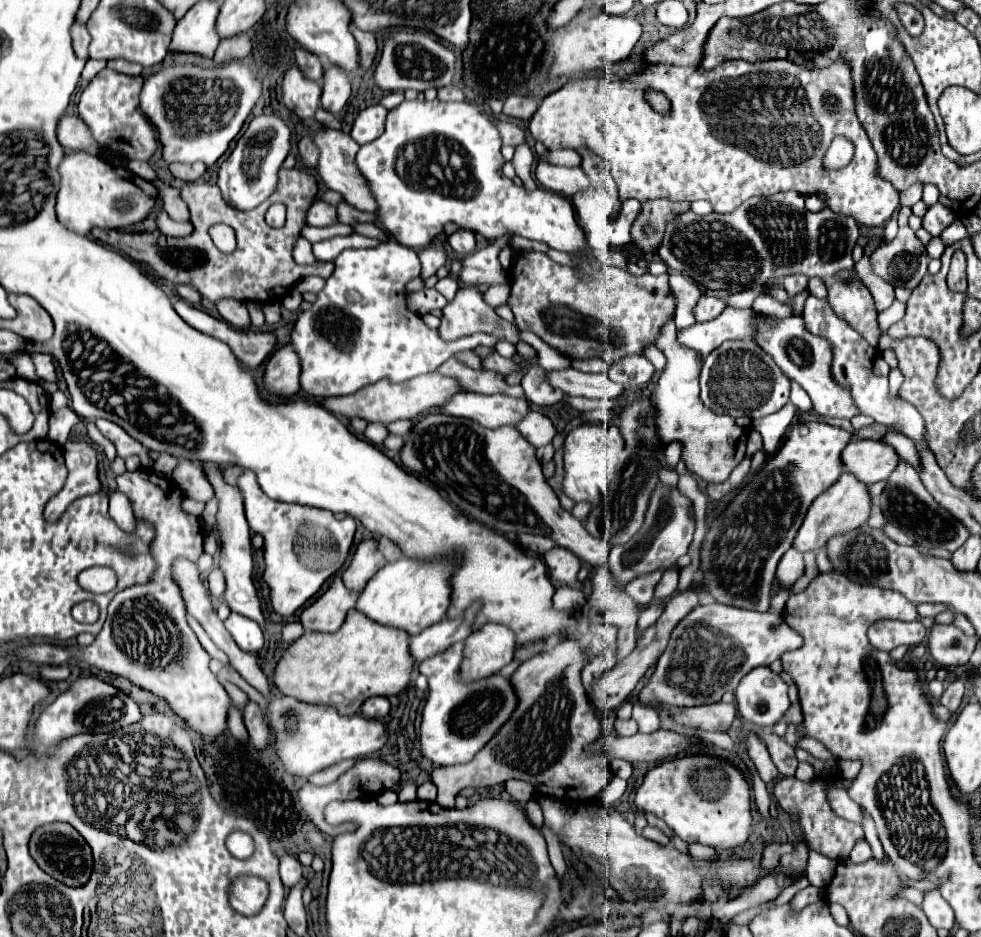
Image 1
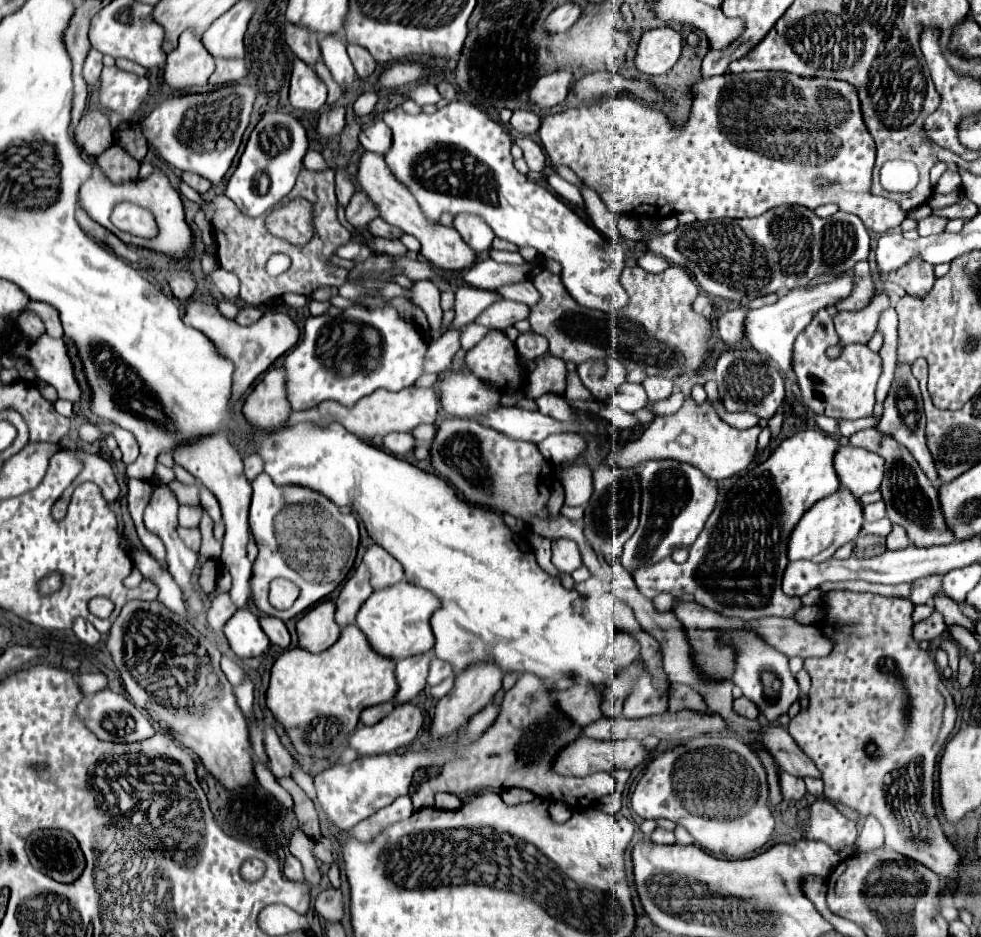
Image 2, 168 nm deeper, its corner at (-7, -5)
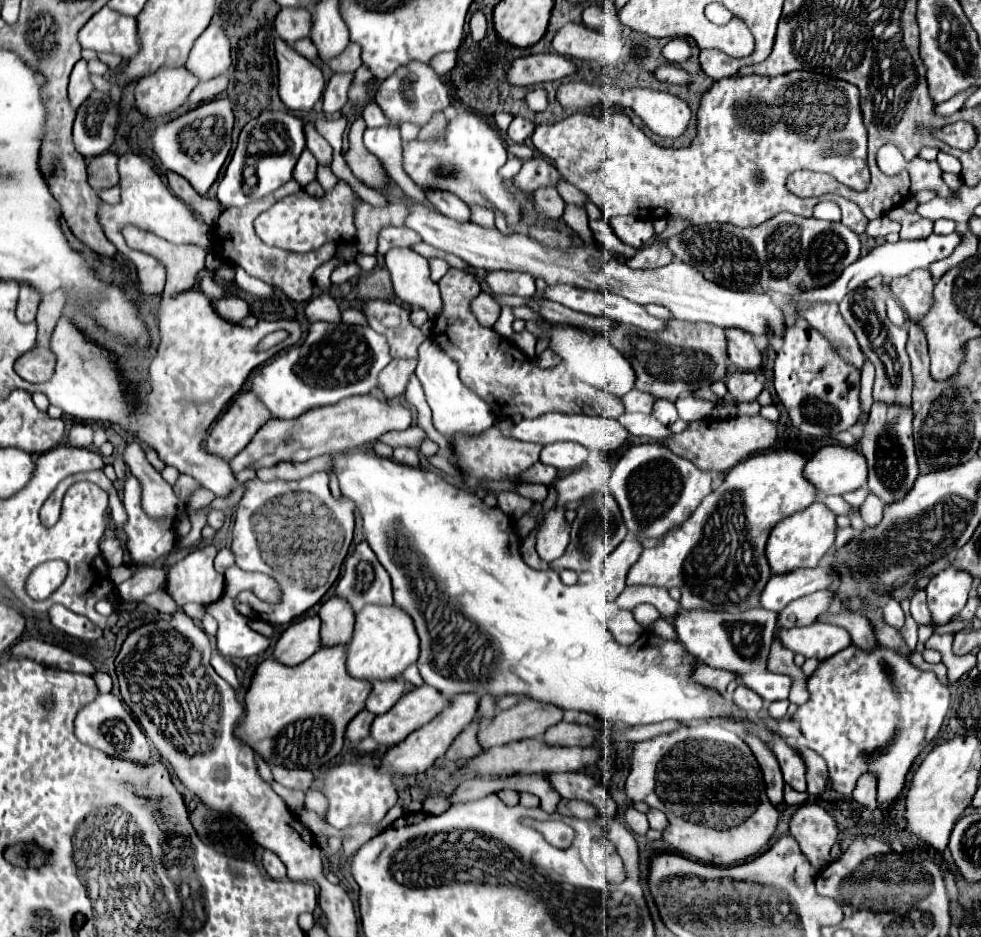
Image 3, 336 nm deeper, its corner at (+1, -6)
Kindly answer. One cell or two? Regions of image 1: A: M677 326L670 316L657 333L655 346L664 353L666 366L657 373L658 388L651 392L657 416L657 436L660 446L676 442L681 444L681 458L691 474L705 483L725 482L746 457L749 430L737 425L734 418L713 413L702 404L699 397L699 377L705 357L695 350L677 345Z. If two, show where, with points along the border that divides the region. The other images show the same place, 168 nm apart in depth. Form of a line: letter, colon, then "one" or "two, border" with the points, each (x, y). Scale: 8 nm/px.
A: one

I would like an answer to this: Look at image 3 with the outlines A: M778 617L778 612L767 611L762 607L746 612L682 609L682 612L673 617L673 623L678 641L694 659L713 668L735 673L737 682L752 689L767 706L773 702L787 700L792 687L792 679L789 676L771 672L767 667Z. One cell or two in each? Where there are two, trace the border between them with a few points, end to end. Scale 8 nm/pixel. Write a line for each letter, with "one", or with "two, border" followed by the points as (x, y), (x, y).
A: one

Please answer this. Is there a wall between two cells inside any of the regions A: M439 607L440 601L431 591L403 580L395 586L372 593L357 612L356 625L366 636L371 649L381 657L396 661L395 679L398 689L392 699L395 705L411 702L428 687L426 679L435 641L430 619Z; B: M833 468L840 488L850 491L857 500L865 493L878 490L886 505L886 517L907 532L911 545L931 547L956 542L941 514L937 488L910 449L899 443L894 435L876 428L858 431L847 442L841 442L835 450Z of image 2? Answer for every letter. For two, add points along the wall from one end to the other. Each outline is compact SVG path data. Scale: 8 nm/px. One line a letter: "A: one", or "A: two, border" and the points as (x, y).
A: two, border (431, 652), (415, 654), (396, 662)
B: two, border (845, 442), (871, 450), (883, 459), (883, 475), (878, 490)

